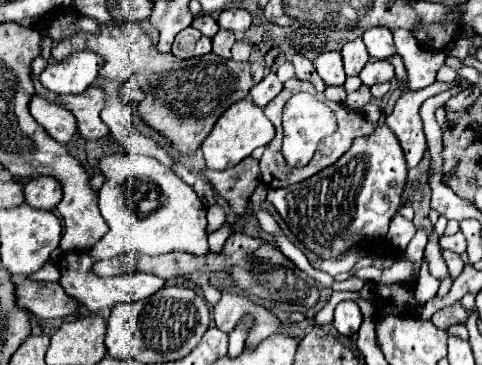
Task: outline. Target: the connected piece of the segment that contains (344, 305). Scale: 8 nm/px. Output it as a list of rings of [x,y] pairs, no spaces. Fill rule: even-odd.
[[[342,301],[334,309],[334,327],[342,335],[354,335],[360,329],[362,313],[360,307],[354,301]]]

